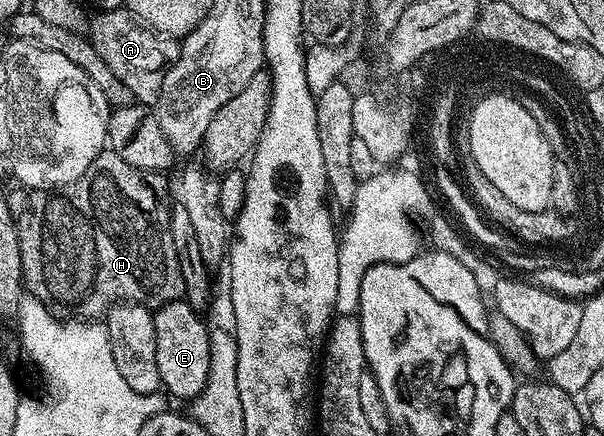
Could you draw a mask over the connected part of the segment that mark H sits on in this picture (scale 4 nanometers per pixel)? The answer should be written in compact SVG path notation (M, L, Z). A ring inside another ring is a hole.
M113 152L98 154L82 176L58 192L31 190L27 211L18 219L21 264L26 289L36 298L76 310L87 320L99 320L122 300L158 308L180 301L186 292L170 232L171 206L163 199L163 182L158 173L144 173L125 164Z

